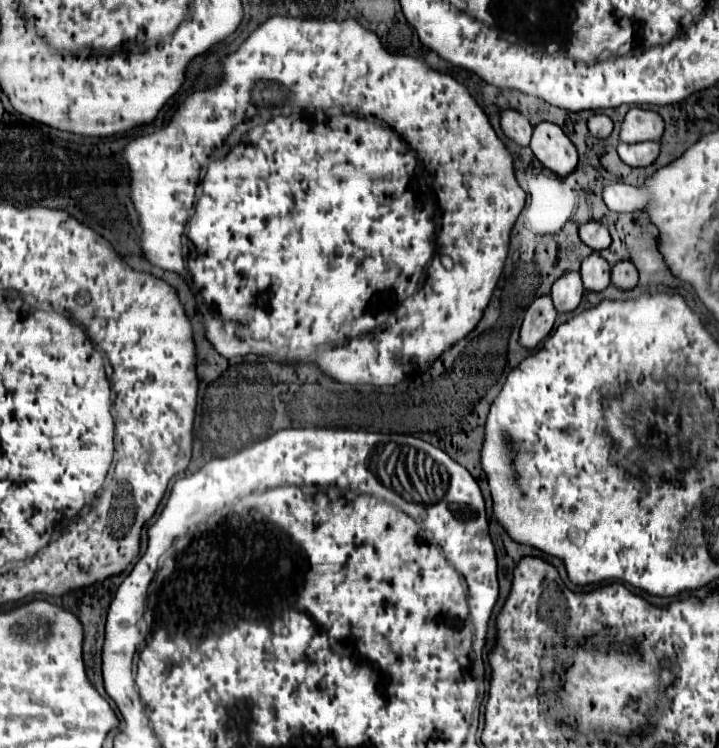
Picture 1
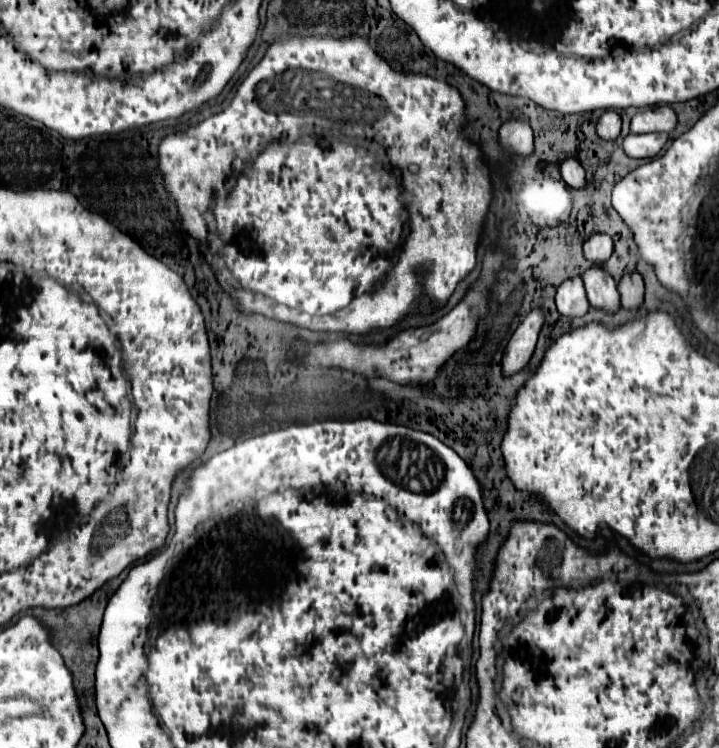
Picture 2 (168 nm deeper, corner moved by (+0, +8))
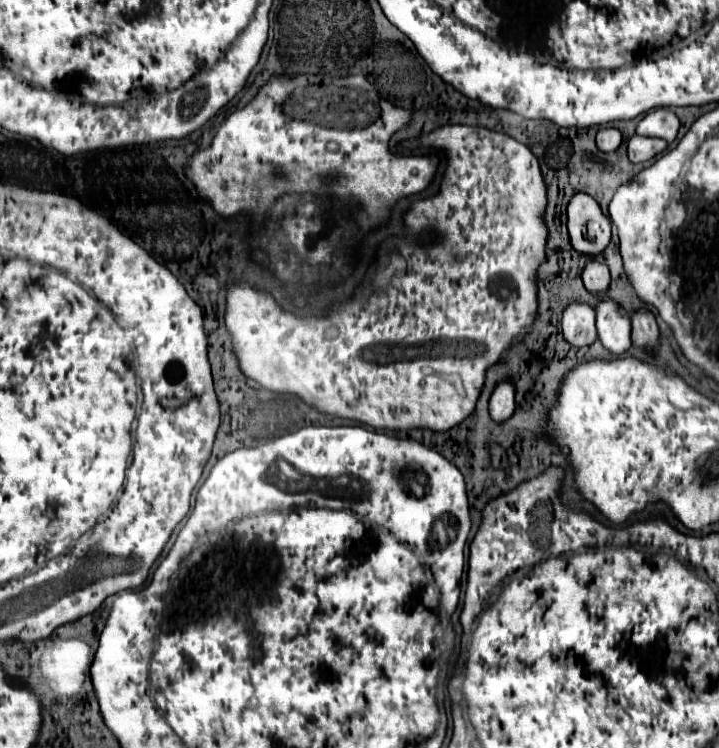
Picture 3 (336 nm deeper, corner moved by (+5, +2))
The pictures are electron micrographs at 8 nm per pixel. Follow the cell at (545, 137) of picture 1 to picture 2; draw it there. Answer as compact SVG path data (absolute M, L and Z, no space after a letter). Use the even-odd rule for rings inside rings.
M564 159L564 163L560 165L560 175L572 189L584 189L586 187L584 169L576 159Z

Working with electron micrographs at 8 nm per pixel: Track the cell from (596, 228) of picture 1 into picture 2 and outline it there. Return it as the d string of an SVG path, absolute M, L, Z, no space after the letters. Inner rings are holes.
M594 233L586 243L584 243L584 257L592 265L606 263L612 255L612 239L602 233Z

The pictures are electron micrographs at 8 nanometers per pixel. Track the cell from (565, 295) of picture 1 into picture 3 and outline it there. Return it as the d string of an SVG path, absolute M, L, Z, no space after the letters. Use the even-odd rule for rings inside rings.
M577 301L569 303L563 311L561 327L563 327L563 337L577 349L589 347L597 339L595 311L585 303L577 303Z

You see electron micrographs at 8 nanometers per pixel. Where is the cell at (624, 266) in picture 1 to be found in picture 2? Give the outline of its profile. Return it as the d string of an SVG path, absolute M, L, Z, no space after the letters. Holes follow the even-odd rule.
M640 273L624 275L618 283L618 291L622 297L622 305L626 309L638 309L644 303L644 281Z

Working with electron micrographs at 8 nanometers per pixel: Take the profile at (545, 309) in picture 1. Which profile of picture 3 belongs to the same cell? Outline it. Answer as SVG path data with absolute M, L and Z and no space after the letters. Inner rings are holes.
M511 381L499 383L489 399L489 413L493 421L505 421L513 415L515 409L515 387Z

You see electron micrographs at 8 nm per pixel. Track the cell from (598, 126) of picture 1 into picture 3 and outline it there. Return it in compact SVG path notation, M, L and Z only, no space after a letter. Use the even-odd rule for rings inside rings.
M603 127L597 131L597 147L603 153L613 153L621 145L621 141L623 141L621 131L615 127Z

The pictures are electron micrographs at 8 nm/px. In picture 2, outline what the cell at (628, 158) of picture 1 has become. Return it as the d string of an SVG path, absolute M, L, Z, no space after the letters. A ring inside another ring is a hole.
M630 133L624 139L624 151L628 157L634 159L652 159L660 153L666 141L668 141L668 133L646 133L646 135Z

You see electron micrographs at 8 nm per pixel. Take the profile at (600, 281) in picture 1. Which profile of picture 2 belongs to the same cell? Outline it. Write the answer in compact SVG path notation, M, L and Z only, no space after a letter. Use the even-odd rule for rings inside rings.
M592 267L582 275L586 285L586 293L590 305L596 309L604 309L608 313L616 313L620 309L620 293L618 283L600 267Z

